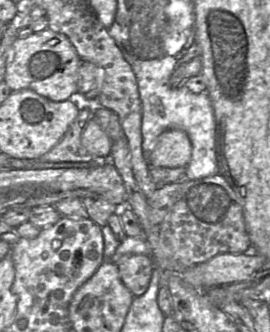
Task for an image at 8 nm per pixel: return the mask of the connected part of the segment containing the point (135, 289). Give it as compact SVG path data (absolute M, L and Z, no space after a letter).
M126 254L120 258L117 266L123 283L135 297L147 291L155 269L150 255Z

